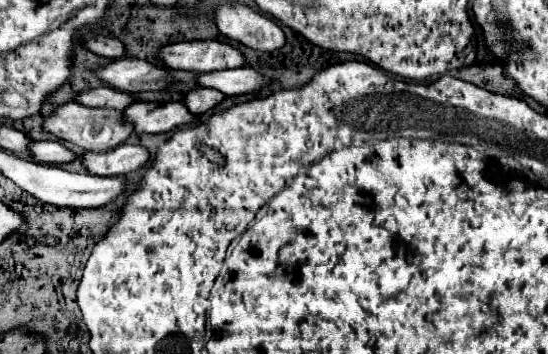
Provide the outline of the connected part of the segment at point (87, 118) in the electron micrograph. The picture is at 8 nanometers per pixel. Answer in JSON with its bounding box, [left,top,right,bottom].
[41,102,133,152]

